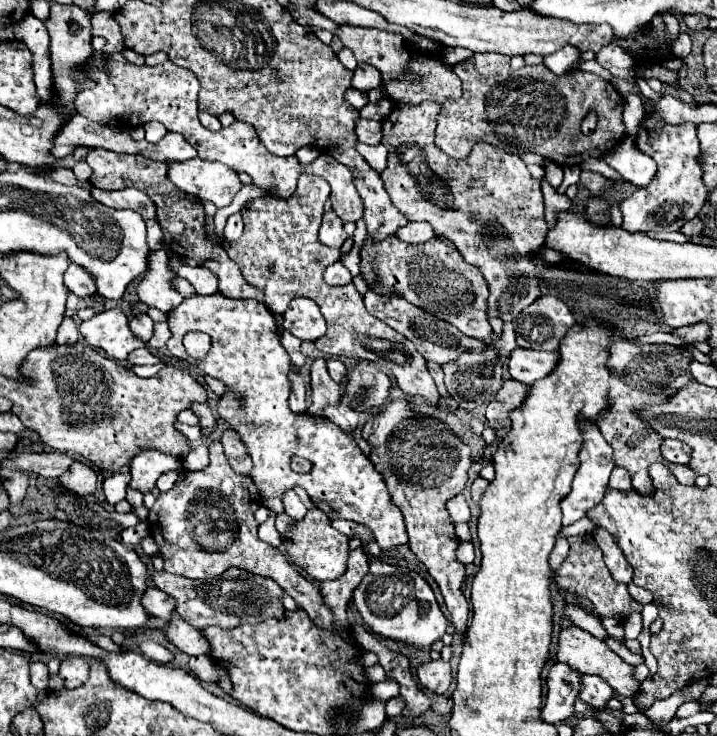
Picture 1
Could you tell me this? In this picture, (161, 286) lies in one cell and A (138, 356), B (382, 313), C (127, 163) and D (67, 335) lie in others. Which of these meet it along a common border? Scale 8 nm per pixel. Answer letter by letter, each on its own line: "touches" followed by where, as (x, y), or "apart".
A: apart
B: apart
C: touches (167, 249)
D: apart

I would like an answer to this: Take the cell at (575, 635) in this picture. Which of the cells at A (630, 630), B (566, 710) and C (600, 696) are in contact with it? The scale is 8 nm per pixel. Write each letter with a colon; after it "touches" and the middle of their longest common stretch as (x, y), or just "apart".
A: apart
B: touches (570, 666)
C: touches (602, 679)

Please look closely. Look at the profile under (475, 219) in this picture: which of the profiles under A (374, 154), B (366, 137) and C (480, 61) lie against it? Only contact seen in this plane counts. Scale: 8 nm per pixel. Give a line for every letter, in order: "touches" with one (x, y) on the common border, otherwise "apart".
A: touches (386, 156)
B: touches (380, 131)
C: touches (472, 146)

